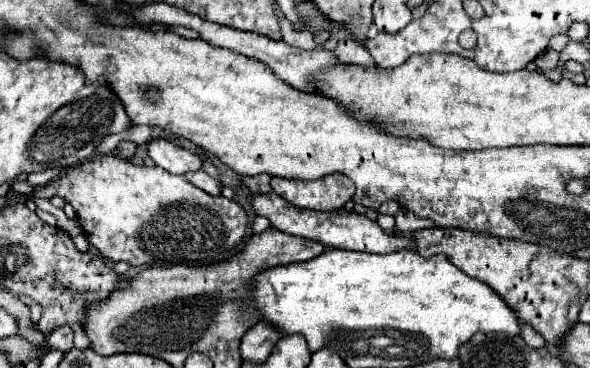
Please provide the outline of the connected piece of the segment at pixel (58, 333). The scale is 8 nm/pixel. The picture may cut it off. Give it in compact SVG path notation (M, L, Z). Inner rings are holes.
M69 326L57 328L53 334L47 336L47 344L49 344L51 350L69 352L73 348L73 330Z

